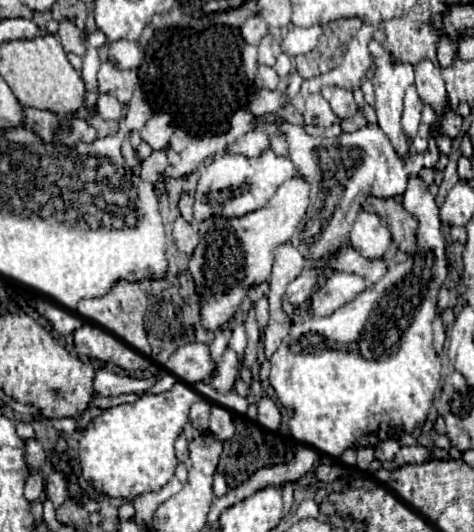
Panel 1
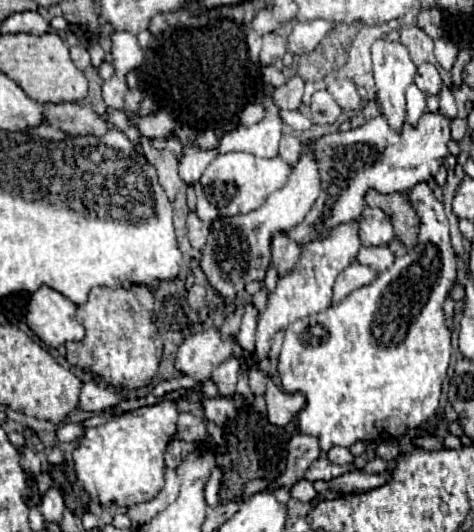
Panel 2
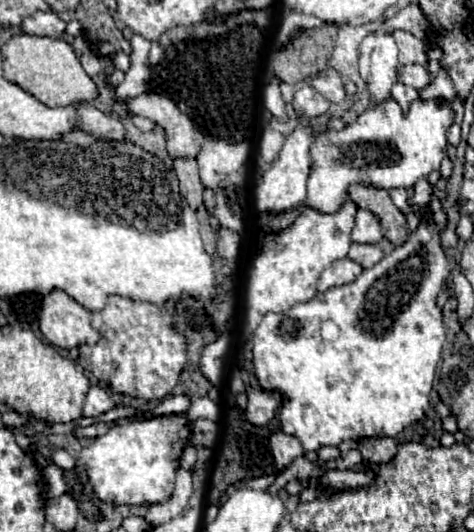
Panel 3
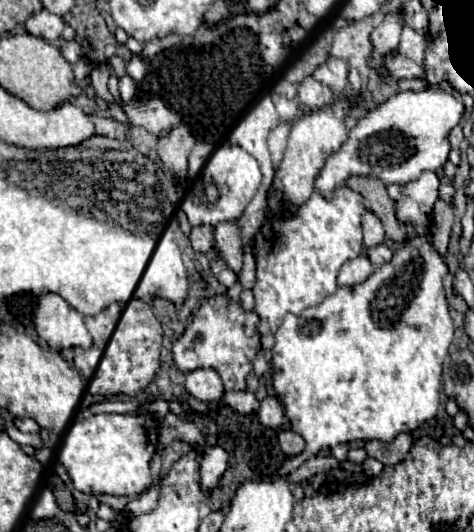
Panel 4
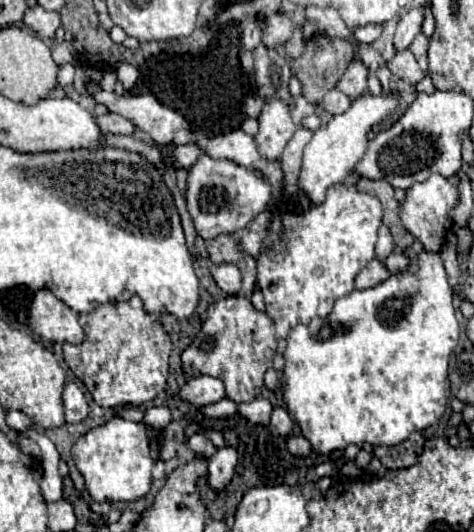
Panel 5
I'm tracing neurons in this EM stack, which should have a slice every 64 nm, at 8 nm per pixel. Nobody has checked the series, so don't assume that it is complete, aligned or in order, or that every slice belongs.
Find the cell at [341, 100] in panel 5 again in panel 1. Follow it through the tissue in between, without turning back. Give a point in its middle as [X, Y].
[318, 112]

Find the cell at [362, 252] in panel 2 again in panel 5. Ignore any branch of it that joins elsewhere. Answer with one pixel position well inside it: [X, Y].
[396, 263]

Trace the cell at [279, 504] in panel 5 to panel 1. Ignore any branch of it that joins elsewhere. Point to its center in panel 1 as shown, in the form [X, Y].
[250, 522]

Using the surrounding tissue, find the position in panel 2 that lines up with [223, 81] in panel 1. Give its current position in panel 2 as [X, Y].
[228, 74]

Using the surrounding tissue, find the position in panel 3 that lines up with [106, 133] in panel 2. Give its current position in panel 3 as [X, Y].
[120, 136]

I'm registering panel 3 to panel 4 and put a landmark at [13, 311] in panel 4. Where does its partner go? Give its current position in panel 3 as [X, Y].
[18, 310]

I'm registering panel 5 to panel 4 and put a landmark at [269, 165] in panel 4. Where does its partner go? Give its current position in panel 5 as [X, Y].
[282, 174]

